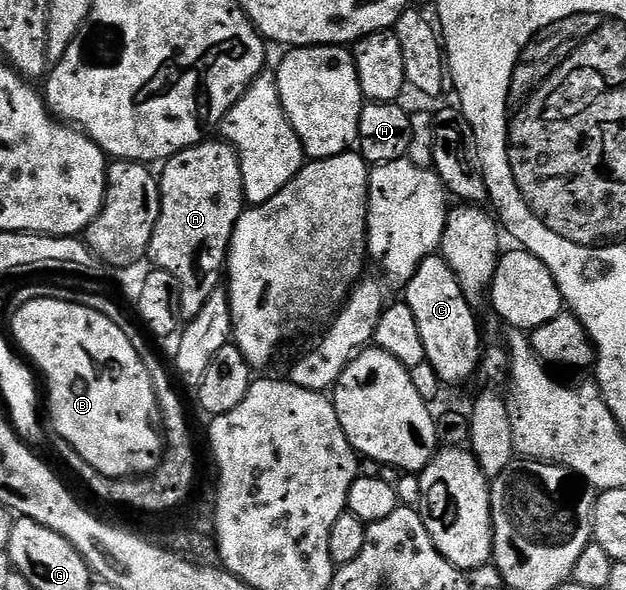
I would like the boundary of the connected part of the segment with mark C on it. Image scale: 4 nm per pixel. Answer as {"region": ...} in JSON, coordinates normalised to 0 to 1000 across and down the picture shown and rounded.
{"region":[[[704,434],[681,437],[673,454],[666,454],[666,461],[660,461],[660,468],[649,478],[647,492],[647,510],[653,522],[660,522],[660,536],[666,536],[666,556],[673,563],[673,576],[679,581],[681,614],[692,624],[692,631],[698,631],[703,649],[714,653],[716,647],[717,653],[727,654],[732,647],[749,646],[764,631],[765,614],[768,620],[773,612],[775,585],[772,586],[772,573],[765,568],[760,527],[749,515],[749,508],[743,508],[743,495],[736,492],[724,454],[717,454],[717,447]]]}

